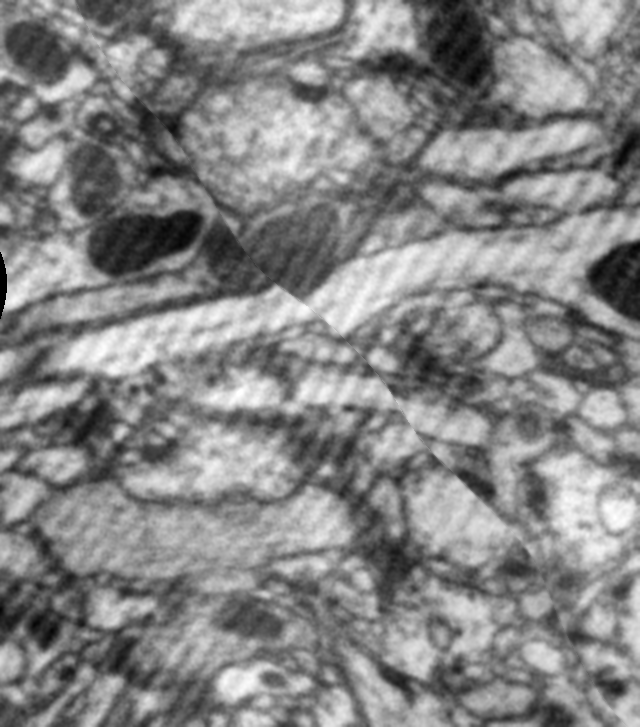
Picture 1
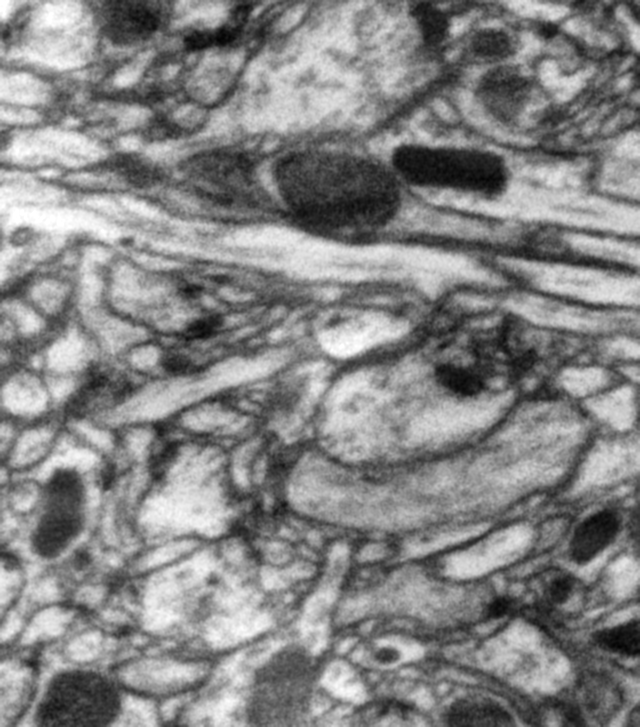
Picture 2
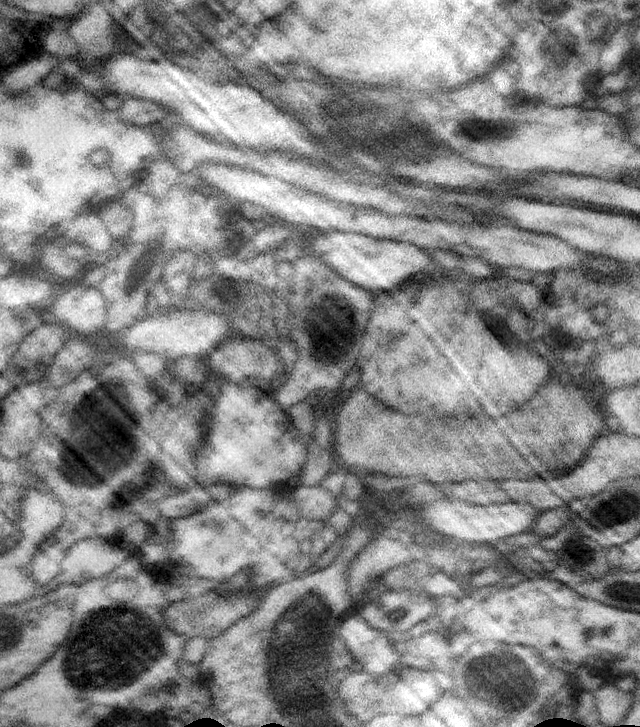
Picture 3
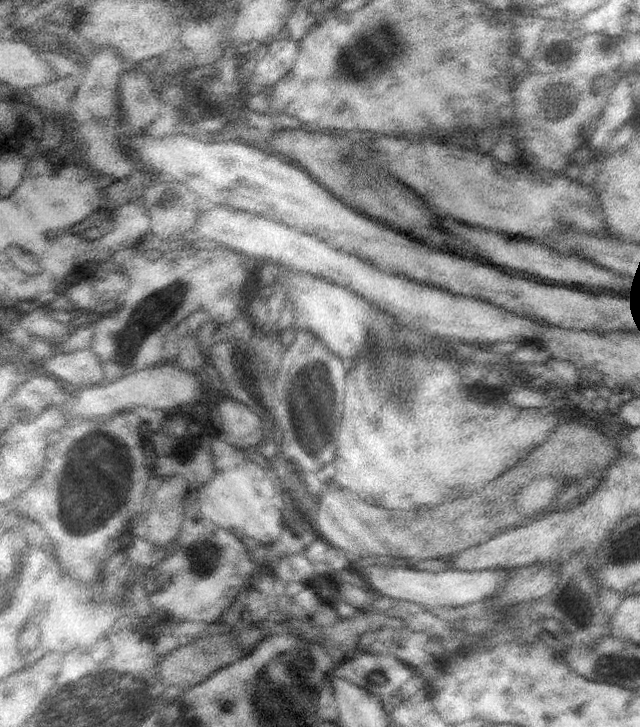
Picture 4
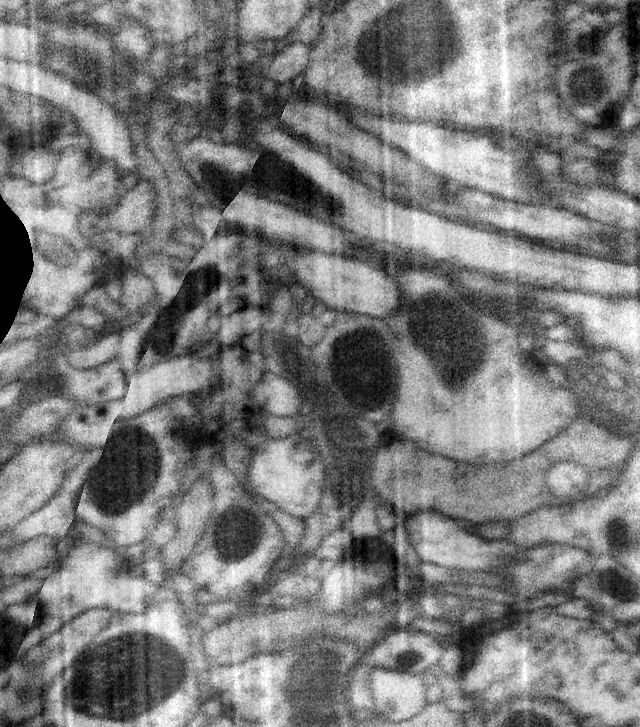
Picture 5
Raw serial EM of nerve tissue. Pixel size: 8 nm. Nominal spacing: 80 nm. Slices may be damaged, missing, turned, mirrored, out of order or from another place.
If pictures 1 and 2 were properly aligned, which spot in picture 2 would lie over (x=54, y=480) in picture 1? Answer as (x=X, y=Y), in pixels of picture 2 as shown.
(x=573, y=392)

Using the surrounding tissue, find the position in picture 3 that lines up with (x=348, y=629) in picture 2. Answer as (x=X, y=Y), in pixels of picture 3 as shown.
(x=365, y=584)

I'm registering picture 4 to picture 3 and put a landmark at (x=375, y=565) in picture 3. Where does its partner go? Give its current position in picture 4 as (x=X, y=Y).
(x=356, y=627)

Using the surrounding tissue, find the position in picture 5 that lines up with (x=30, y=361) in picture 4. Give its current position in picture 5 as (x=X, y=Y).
(x=53, y=373)

